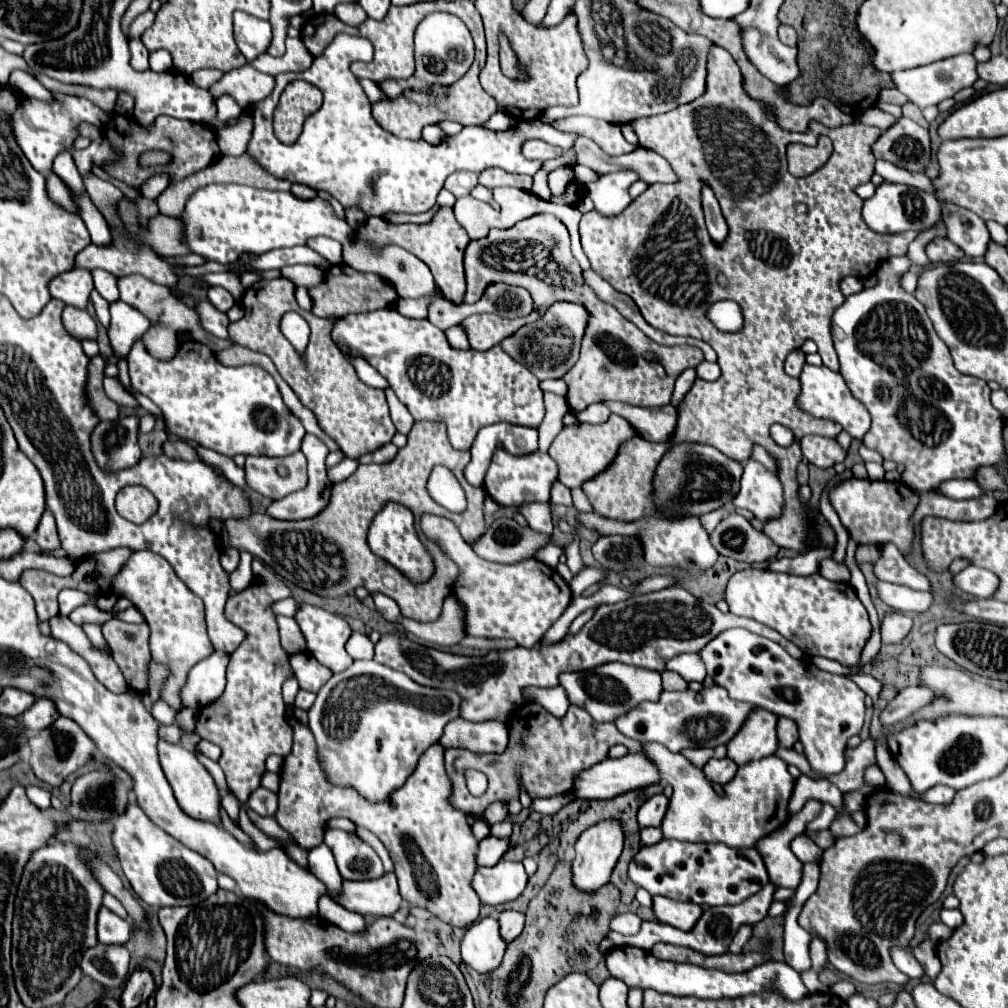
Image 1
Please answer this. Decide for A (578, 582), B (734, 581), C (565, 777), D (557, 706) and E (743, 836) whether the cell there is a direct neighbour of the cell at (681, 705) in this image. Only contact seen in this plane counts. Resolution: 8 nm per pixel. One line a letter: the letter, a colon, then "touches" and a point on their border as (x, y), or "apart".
A: apart
B: apart
C: touches (626, 735)
D: apart
E: touches (663, 745)

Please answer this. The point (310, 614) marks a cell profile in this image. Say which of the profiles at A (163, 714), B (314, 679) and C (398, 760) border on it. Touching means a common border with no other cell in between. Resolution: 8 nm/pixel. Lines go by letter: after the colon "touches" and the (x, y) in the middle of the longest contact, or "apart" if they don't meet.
A: apart
B: touches (318, 661)
C: touches (344, 669)

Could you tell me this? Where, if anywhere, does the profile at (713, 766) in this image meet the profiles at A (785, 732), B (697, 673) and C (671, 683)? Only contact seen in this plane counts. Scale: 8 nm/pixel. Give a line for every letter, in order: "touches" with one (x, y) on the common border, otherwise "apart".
A: apart
B: apart
C: apart

